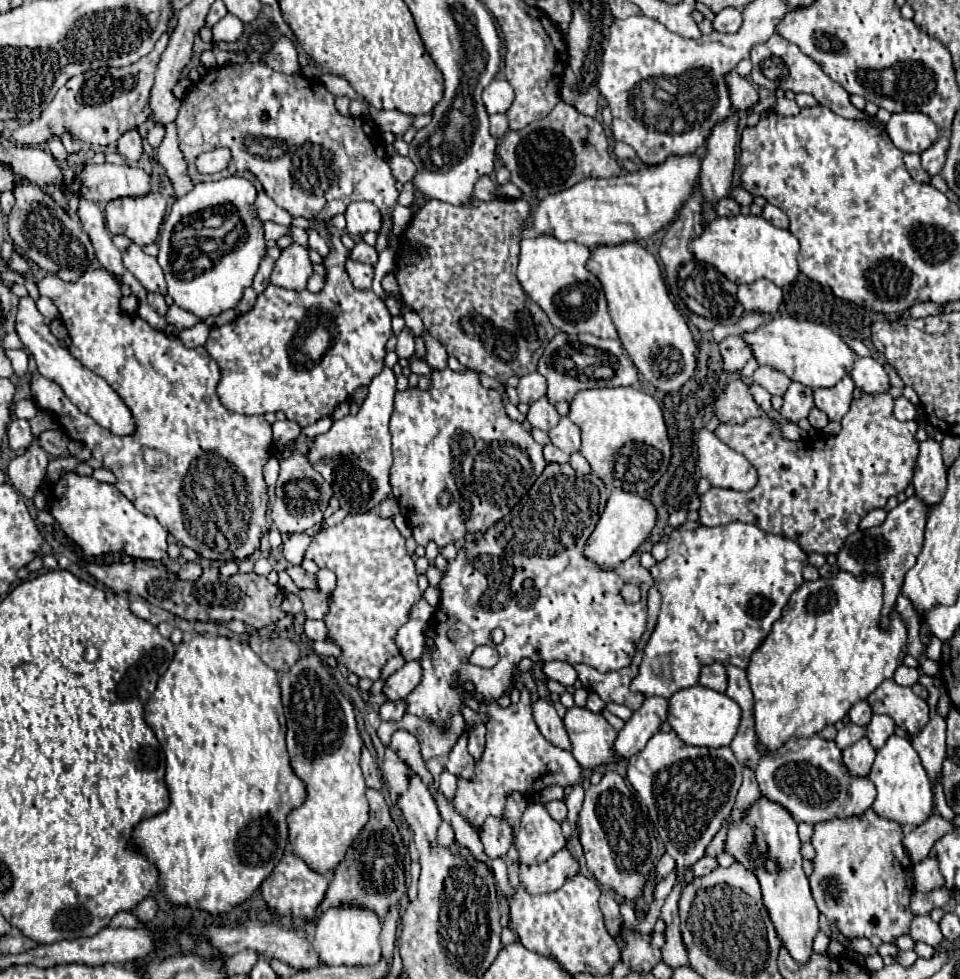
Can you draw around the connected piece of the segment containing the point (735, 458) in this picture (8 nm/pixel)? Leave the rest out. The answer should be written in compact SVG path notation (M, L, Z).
M701 429L699 441L699 471L713 487L749 491L757 483L757 471L737 451L727 447L713 431Z

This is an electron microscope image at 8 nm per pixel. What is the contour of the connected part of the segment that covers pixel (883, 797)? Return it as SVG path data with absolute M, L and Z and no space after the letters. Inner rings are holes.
M891 735L887 739L885 747L881 747L877 751L869 779L877 787L877 799L873 803L873 811L879 817L891 819L903 827L917 827L917 825L925 823L935 809L931 779L927 777L927 773L921 765L921 759L907 737Z

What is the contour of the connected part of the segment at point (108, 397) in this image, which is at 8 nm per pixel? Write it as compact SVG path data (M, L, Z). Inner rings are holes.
M23 297L19 301L17 333L19 333L19 339L23 341L23 345L27 347L27 351L35 357L37 371L43 377L55 381L63 389L63 393L69 397L69 401L79 407L79 411L83 411L85 415L93 417L95 423L99 423L101 427L109 429L111 433L115 433L119 437L135 435L135 431L137 431L135 417L131 415L131 411L123 403L123 399L105 383L105 379L101 379L99 375L95 375L93 371L89 371L87 367L83 367L75 357L71 357L71 353L67 349L61 349L59 341L51 335L49 325L45 323L43 315L37 311L35 301L31 297Z

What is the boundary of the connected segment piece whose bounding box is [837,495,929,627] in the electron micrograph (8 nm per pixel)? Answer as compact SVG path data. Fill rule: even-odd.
M909 497L907 501L899 503L893 511L887 513L887 519L883 525L867 529L867 531L855 531L845 541L845 547L837 553L837 567L841 571L849 571L857 577L863 573L877 573L883 579L883 593L885 593L885 605L883 605L883 619L881 625L887 627L887 615L895 605L895 597L901 591L905 573L915 565L917 555L923 547L923 533L925 533L925 521L927 521L927 505L917 497Z

